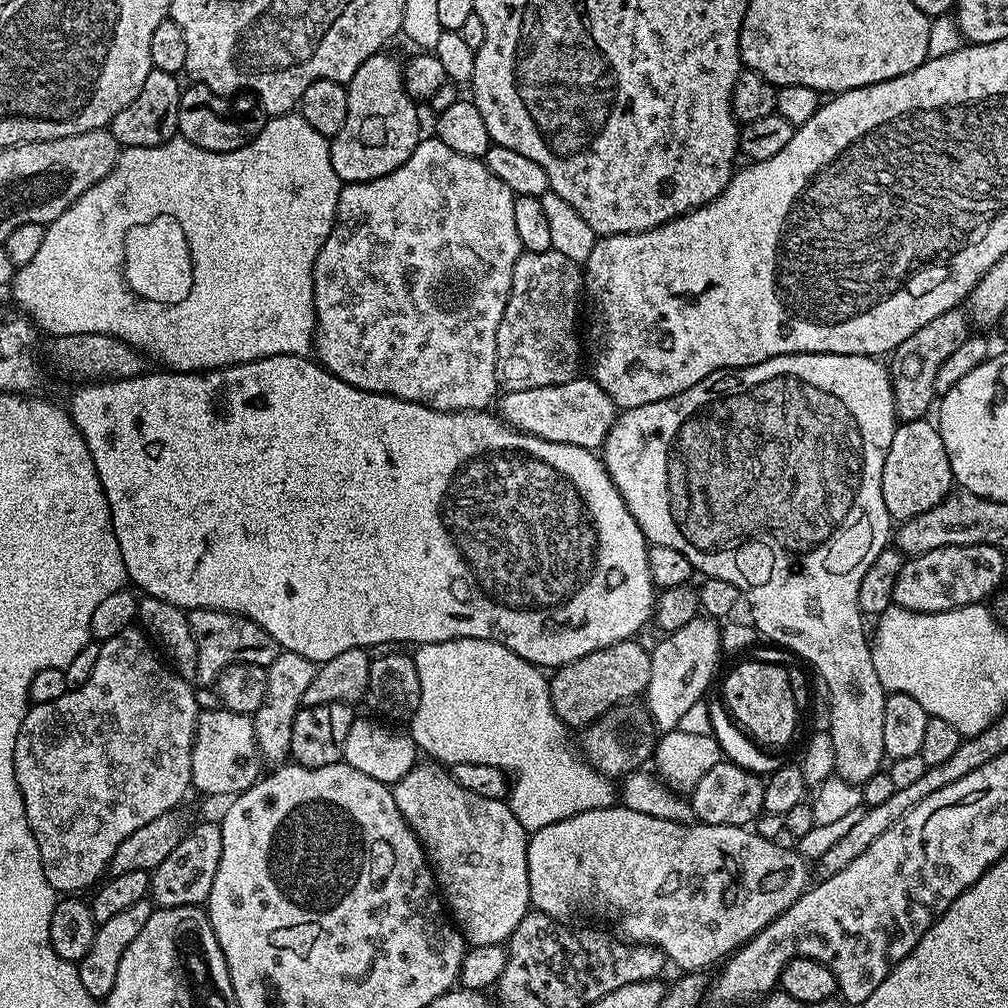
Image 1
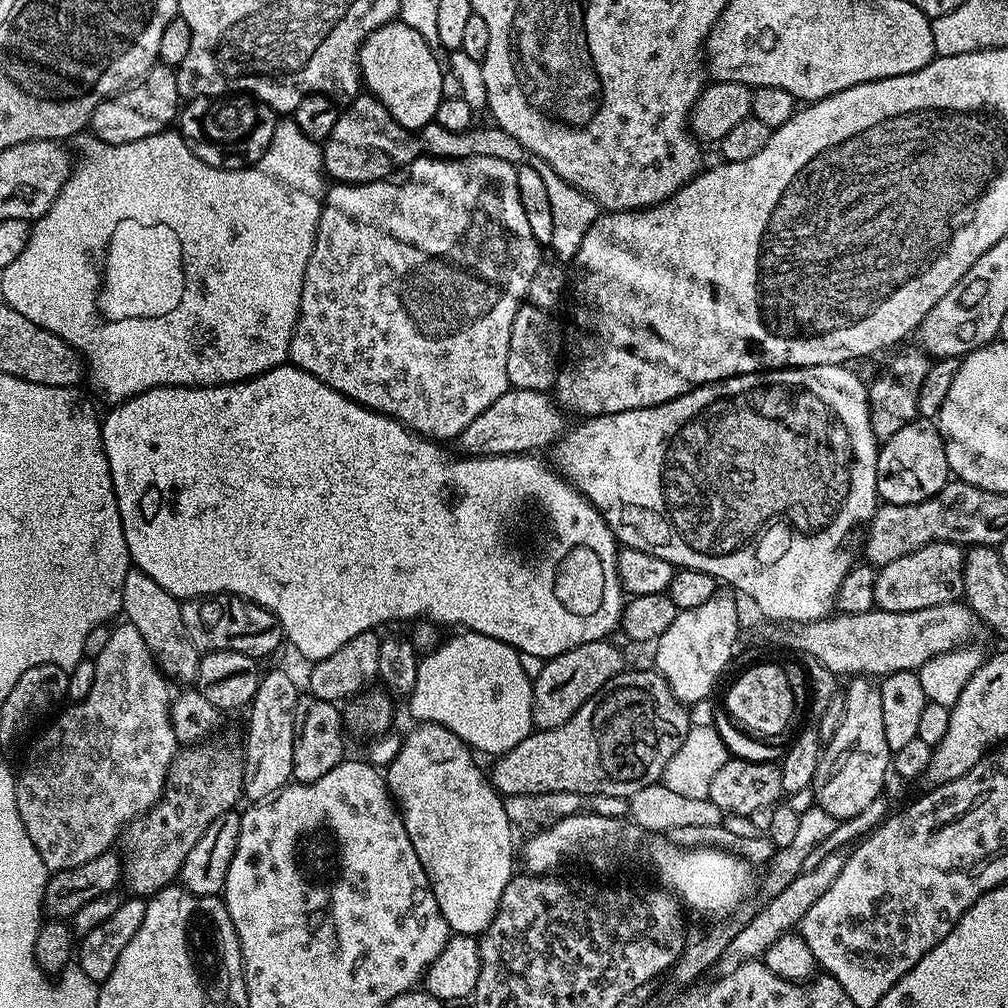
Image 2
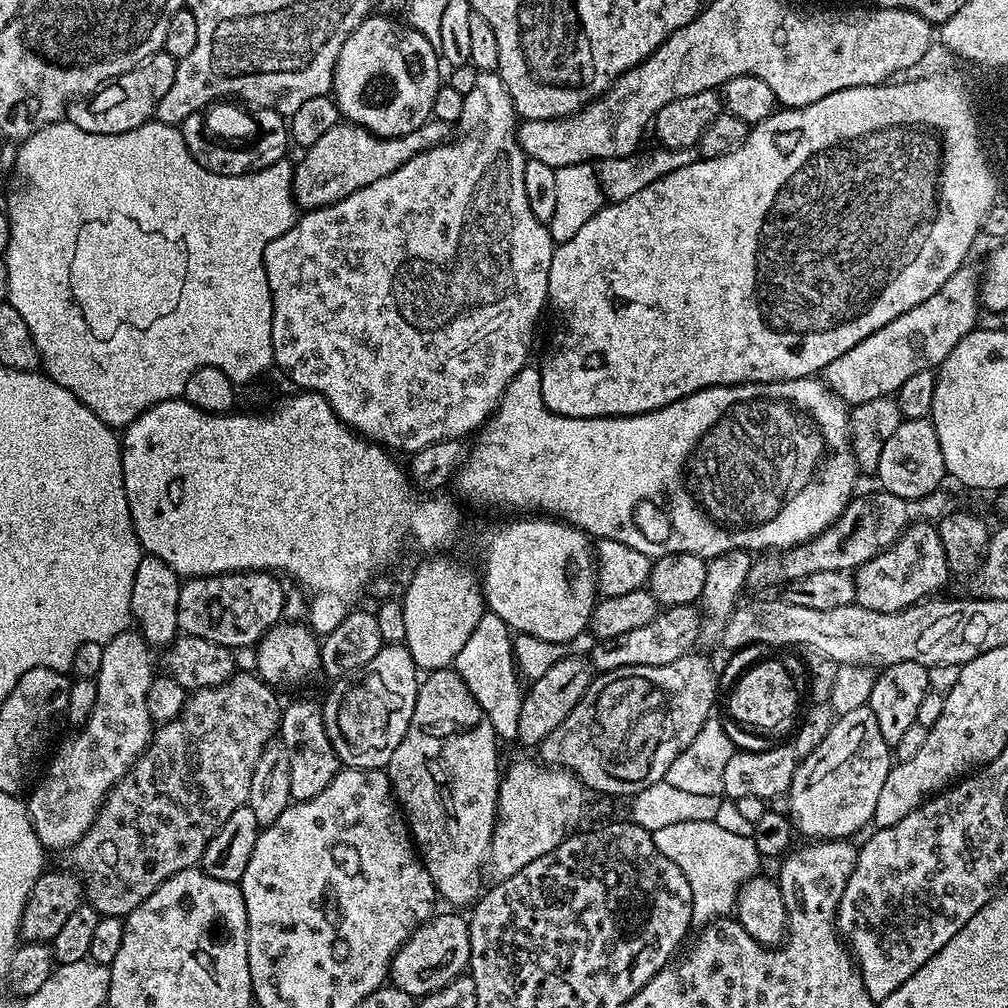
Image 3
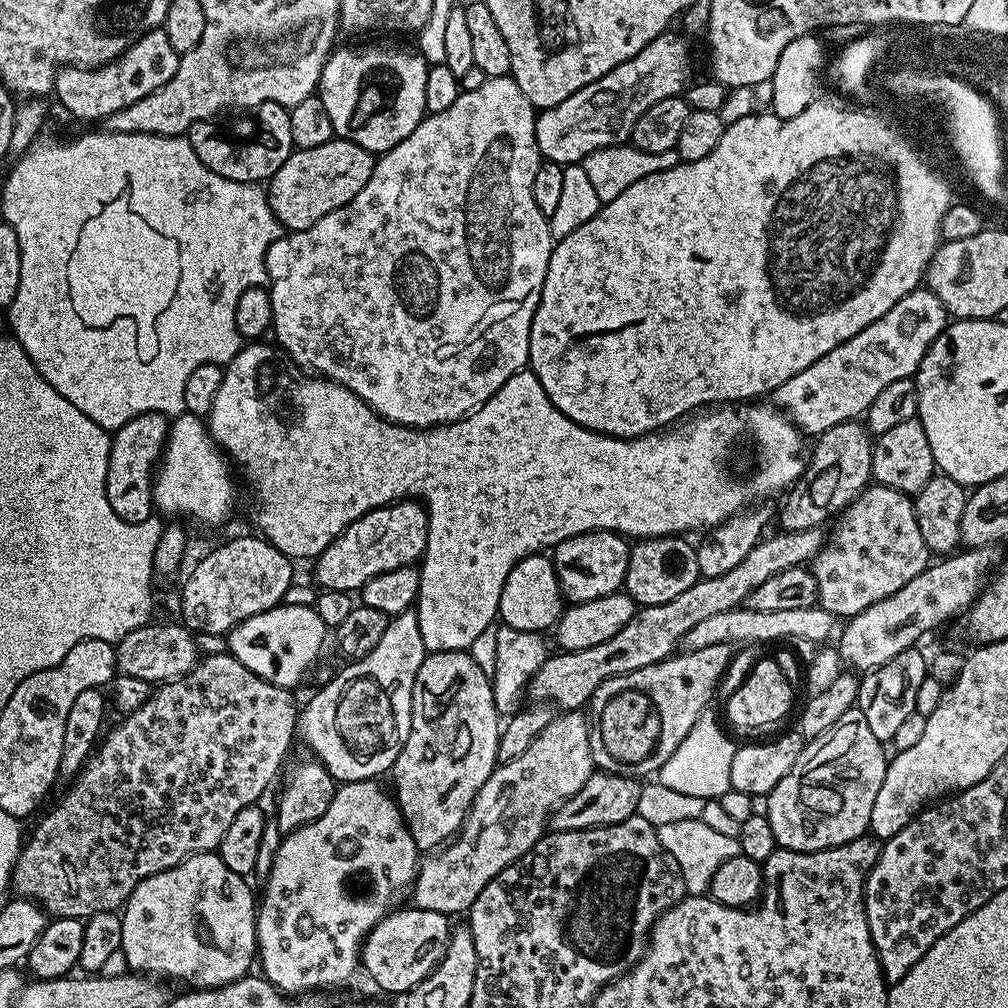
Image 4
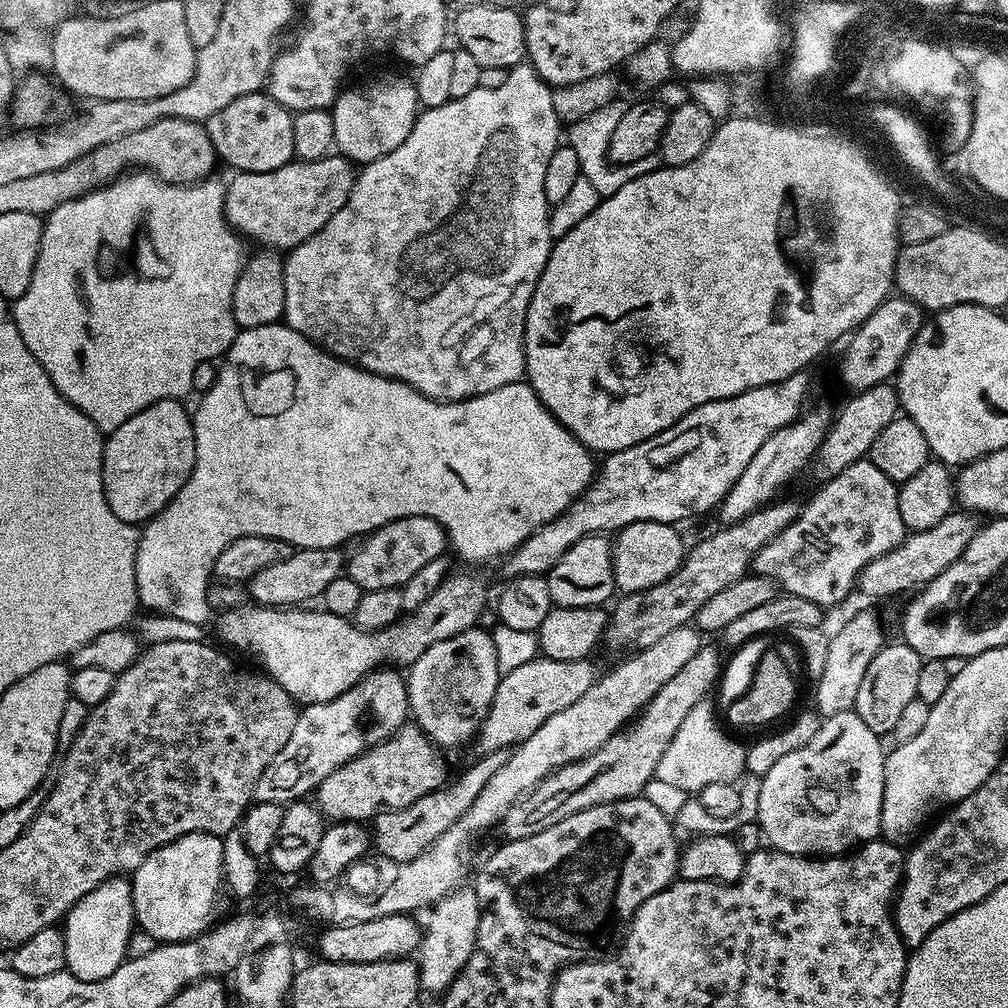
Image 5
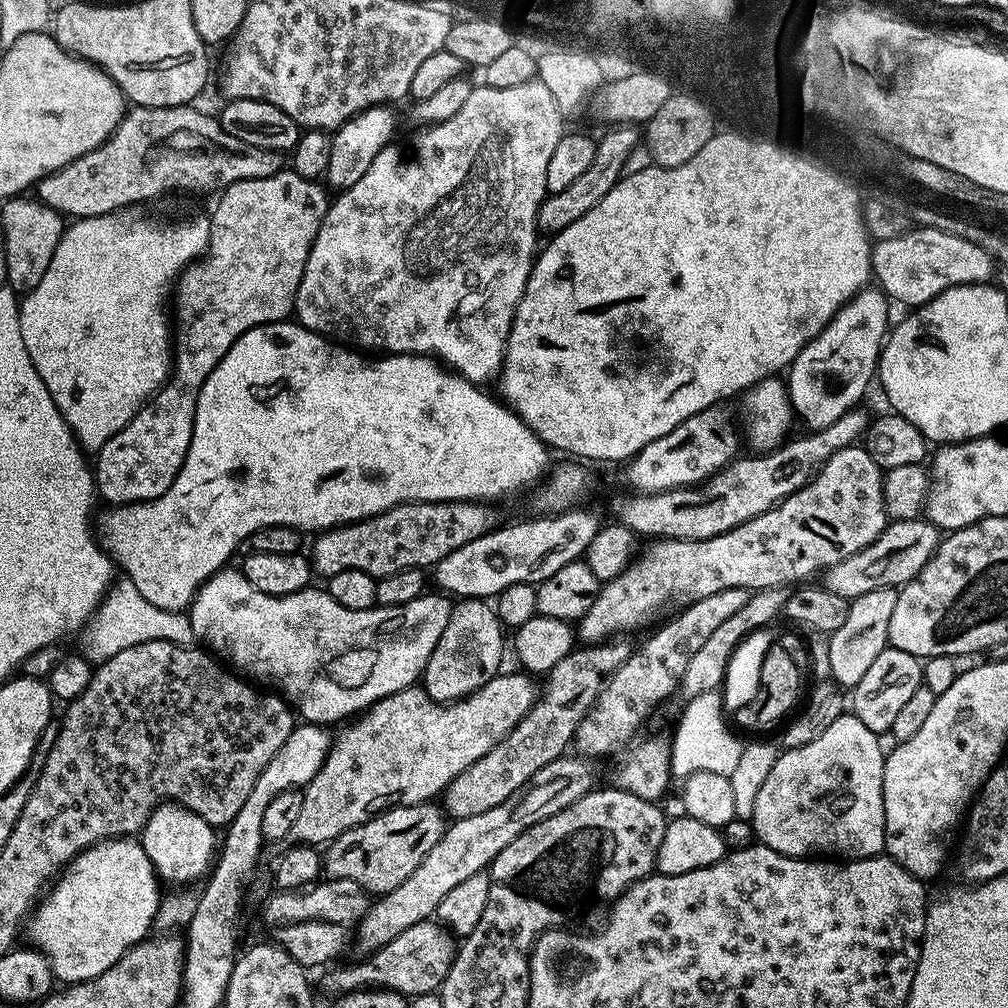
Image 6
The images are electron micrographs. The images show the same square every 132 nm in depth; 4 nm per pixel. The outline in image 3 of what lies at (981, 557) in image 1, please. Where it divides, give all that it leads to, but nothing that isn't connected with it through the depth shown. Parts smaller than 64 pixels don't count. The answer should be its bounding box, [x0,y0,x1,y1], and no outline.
[855,522,950,612]

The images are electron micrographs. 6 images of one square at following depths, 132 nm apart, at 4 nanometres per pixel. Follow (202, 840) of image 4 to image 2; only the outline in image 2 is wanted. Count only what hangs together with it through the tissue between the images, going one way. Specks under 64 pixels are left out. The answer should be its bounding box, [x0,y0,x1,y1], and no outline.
[122,742,244,898]

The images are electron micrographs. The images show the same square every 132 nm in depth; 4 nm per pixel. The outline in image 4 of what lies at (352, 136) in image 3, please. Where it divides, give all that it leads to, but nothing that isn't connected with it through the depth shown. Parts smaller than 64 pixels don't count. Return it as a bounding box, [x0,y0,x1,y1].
[267,138,377,232]

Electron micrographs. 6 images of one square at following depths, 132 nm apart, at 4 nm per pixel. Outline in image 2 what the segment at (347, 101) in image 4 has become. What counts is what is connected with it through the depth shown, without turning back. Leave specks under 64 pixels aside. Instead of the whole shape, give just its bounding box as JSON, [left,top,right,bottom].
[360,18,445,130]

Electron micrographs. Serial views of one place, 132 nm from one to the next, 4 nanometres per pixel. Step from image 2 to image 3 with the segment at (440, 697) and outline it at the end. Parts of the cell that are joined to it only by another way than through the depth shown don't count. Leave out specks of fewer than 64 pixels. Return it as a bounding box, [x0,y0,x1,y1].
[454,611,524,741]

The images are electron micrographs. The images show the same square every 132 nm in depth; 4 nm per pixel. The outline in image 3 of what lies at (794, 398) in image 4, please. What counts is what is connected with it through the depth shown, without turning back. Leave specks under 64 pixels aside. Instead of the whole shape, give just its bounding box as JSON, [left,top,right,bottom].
[822,266,982,405]

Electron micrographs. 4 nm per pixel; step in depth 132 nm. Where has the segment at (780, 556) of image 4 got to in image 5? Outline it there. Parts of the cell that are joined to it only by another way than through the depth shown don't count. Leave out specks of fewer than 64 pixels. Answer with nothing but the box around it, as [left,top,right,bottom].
[474,655,598,753]

